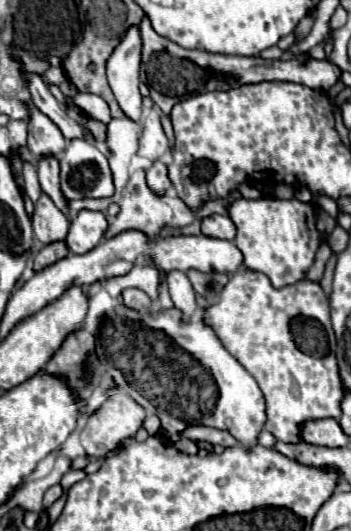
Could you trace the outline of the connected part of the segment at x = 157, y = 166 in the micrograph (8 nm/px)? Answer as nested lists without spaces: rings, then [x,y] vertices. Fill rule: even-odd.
[[[154,161],[154,165],[146,171],[146,181],[148,181],[150,189],[154,189],[156,193],[164,193],[166,187],[170,187],[168,167],[162,161]]]

